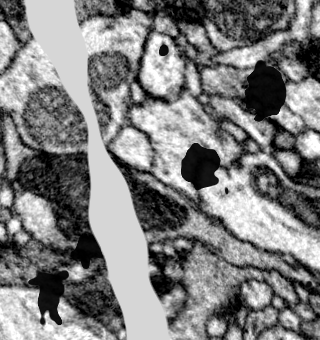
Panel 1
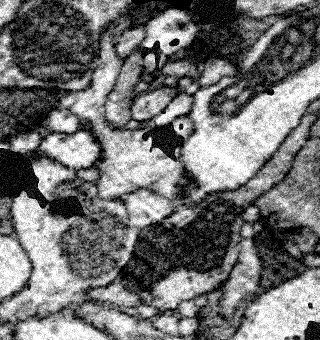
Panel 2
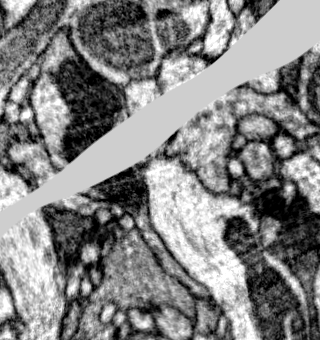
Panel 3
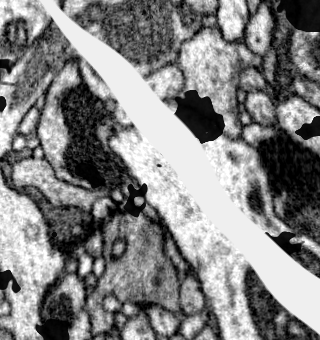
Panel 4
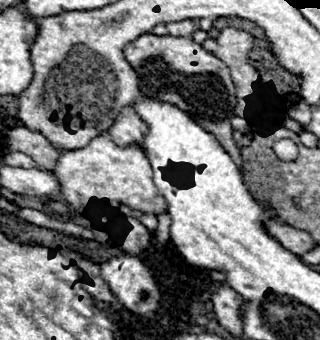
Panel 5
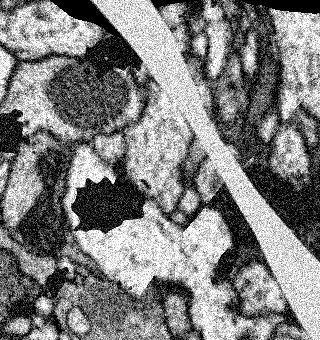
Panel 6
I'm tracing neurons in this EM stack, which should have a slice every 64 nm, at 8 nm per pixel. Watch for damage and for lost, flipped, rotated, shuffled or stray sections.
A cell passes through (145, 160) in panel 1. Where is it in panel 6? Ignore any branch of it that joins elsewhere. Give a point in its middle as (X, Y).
(112, 148)

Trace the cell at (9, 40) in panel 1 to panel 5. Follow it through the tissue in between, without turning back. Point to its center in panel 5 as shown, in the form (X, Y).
(1, 42)

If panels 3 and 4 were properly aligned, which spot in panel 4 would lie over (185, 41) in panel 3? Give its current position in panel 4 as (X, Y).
(201, 25)

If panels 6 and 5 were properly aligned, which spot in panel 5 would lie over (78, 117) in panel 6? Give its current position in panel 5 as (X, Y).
(106, 80)

